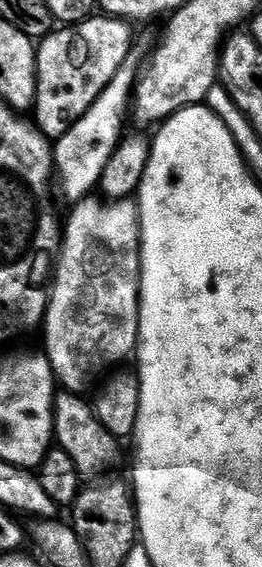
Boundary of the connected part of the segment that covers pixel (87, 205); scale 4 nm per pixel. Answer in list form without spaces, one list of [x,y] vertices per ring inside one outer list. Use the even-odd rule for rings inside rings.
[[[92,194],[72,208],[75,209],[71,217],[65,220],[65,235],[49,288],[47,318],[43,321],[41,336],[47,339],[45,355],[55,372],[56,381],[68,392],[83,394],[106,368],[111,370],[122,365],[119,363],[130,352],[132,355],[136,351],[139,343],[139,269],[143,267],[143,235],[139,229],[139,206],[134,199],[111,200]]]

